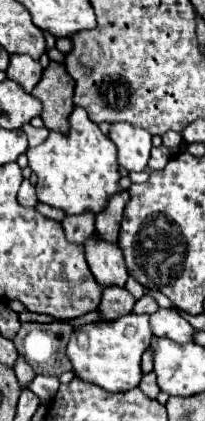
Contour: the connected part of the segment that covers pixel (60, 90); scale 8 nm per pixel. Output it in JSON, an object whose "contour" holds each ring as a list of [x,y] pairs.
{"contour":[[[51,62],[49,68],[45,68],[41,82],[31,92],[35,98],[41,100],[43,112],[41,118],[45,122],[45,128],[67,134],[71,124],[69,116],[73,112],[73,80],[69,78],[65,66]]]}

